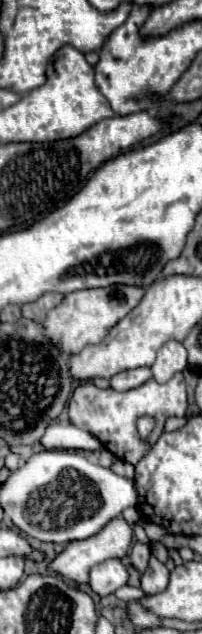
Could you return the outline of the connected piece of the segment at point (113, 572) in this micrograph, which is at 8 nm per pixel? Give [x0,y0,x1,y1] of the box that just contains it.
[90,557,130,597]

